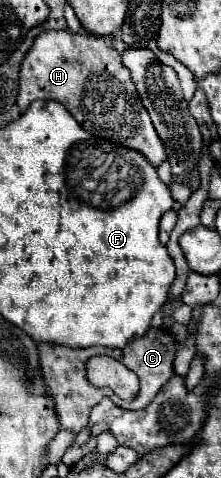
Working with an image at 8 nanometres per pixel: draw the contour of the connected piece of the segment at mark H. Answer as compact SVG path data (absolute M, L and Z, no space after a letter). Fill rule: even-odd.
M67 29L39 35L21 63L17 105L25 111L37 99L63 103L85 131L139 151L153 167L165 161L165 147L159 135L155 135L155 127L147 109L139 103L139 95L135 95L135 83L121 63L121 55L101 37L71 33Z

